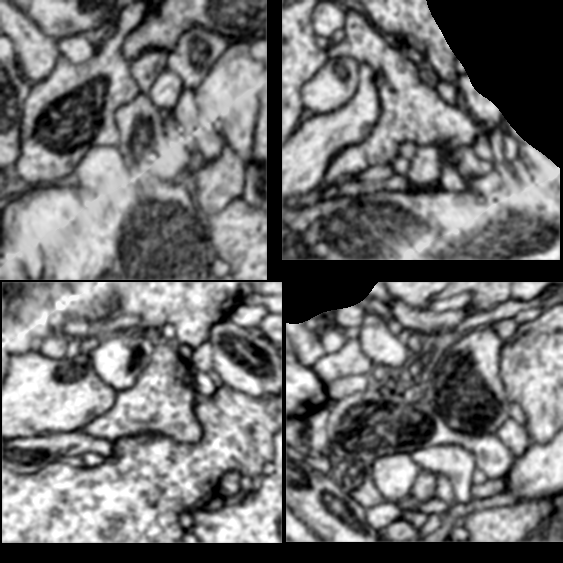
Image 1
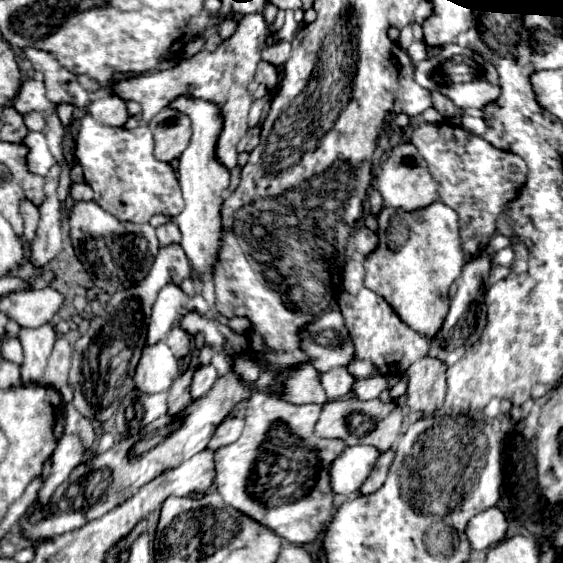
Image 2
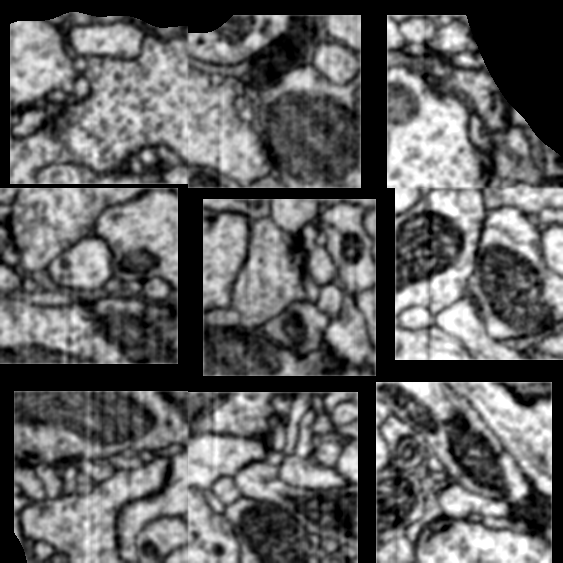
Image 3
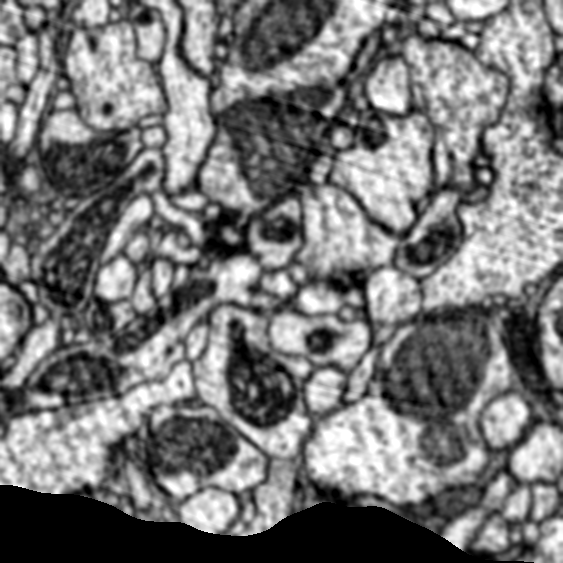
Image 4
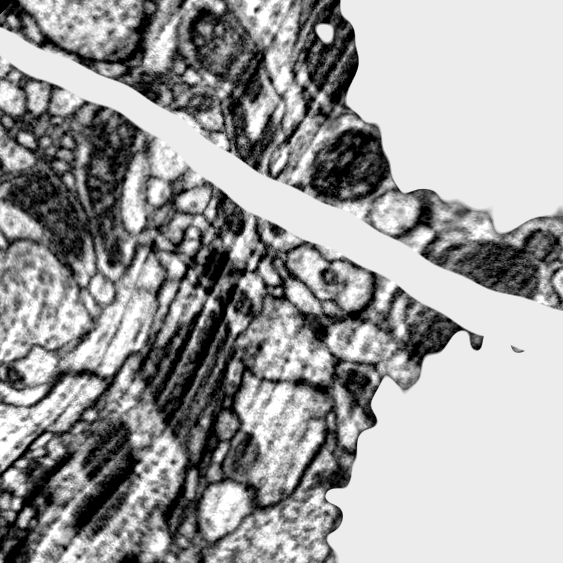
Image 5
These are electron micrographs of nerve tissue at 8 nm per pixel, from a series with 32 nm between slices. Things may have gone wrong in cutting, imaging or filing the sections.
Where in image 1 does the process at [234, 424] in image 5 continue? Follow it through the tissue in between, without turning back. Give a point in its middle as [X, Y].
[57, 349]

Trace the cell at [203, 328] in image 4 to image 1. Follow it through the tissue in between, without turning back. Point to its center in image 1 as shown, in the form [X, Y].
[78, 51]

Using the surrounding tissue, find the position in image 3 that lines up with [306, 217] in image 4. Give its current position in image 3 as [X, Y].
[272, 313]

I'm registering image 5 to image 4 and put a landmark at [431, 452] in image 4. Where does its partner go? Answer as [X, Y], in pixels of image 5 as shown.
[539, 236]

